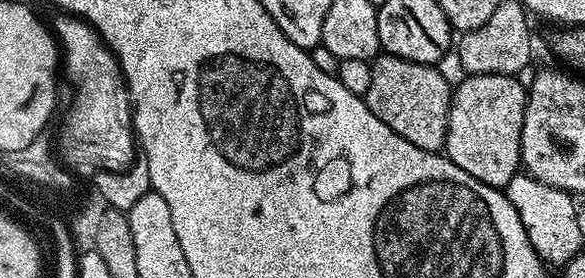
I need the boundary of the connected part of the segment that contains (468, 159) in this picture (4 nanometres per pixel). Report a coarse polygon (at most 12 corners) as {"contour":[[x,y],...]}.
{"contour":[[511,74],[452,91],[443,153],[497,188],[522,170],[528,100]]}

